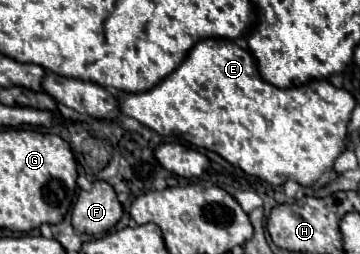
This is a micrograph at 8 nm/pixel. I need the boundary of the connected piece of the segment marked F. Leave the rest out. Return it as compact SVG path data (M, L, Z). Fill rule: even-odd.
M96 181L92 191L80 191L72 209L72 225L78 233L108 233L122 217L122 205L116 191L106 181Z

